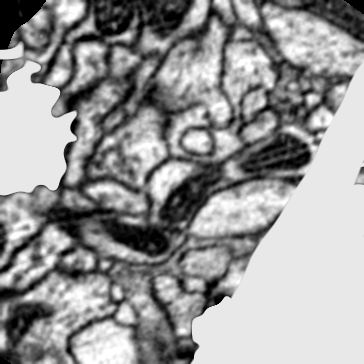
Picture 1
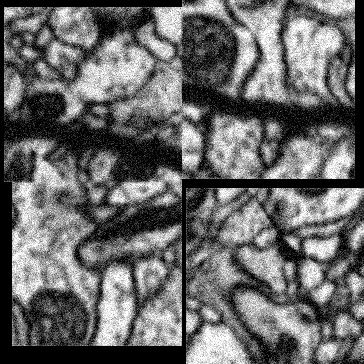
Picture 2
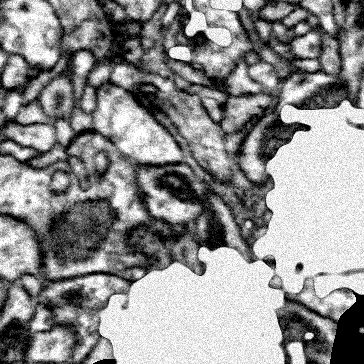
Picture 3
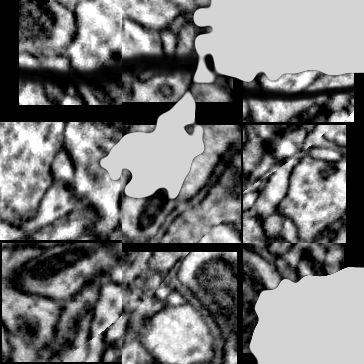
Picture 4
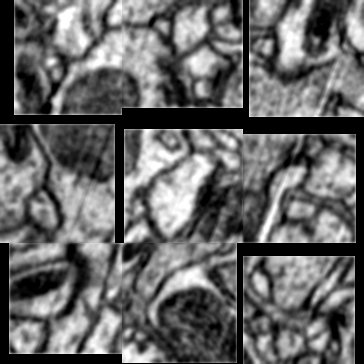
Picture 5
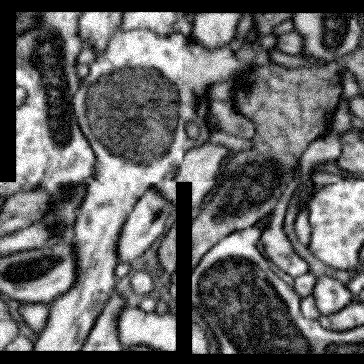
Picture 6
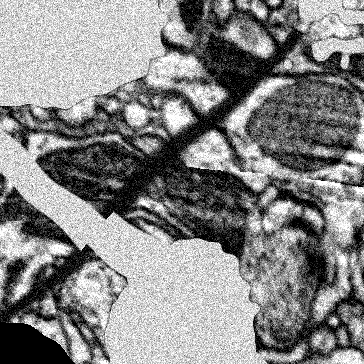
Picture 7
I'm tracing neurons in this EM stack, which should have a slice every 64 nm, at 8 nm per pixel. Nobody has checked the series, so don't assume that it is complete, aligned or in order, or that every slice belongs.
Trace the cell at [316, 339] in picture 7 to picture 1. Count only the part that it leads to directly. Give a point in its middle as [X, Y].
[323, 118]

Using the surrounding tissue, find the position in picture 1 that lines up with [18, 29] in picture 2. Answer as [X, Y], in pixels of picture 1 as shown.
[306, 79]

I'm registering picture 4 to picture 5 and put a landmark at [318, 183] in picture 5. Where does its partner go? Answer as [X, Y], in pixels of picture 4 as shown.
[340, 129]

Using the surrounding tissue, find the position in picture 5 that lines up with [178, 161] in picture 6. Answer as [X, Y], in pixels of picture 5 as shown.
[141, 175]

